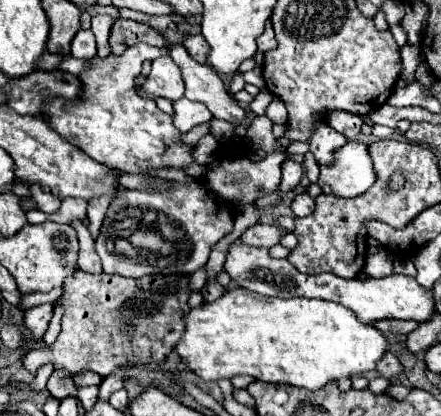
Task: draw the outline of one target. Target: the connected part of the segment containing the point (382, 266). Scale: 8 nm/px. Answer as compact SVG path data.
M382 250L378 254L372 254L366 258L366 266L364 272L368 276L374 278L382 278L382 276L390 276L394 270L394 256L388 250Z

